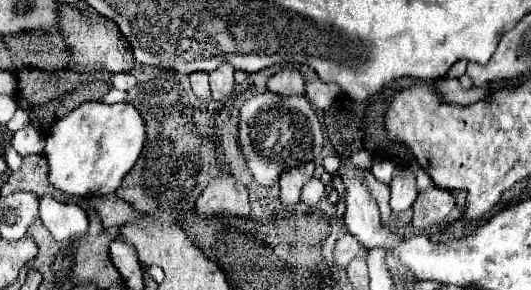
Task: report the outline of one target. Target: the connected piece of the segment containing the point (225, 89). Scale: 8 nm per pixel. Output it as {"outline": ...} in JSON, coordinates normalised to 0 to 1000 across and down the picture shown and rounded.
{"outline":[[[418,221],[403,248],[395,248],[395,303],[403,345],[422,345],[433,331],[441,303],[441,234],[433,221]]]}

